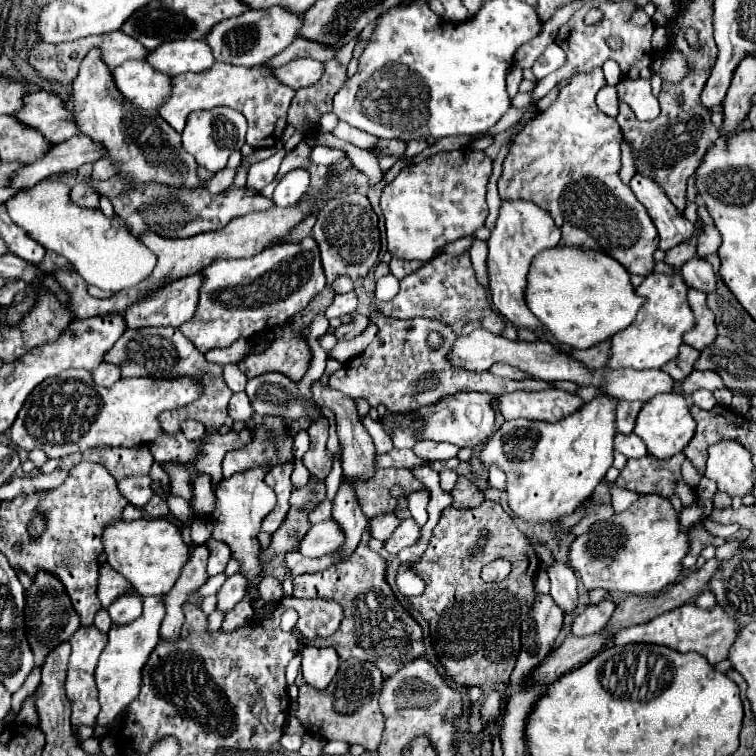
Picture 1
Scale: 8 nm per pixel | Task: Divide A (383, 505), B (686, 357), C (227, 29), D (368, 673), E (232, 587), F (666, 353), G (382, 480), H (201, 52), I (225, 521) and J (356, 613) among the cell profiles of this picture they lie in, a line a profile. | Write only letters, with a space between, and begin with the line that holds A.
A G
B
C
D
E
F
H
I
J

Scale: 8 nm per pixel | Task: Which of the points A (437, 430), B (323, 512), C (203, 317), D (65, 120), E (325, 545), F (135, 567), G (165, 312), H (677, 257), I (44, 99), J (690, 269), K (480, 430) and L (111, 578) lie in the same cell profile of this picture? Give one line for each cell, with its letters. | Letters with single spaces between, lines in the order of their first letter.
A K
B
C
D I
E
F
G
H
J
L

